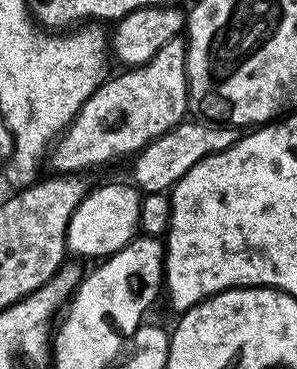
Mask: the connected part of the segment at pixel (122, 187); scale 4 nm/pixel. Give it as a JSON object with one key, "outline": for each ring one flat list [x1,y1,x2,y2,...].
{"outline":[[107,182,104,186,88,189,87,195,77,204,77,212,69,220,67,229,67,248,72,255,79,258,102,260,115,254,139,230,139,213,141,212,141,194,134,185,126,186,123,182]]}

